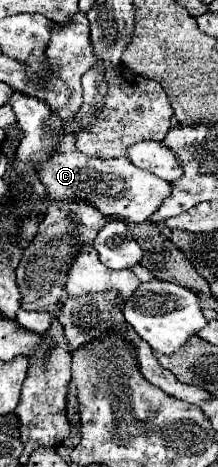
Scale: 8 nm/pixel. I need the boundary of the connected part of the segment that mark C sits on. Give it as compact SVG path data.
M63 135L57 147L53 149L53 155L35 169L39 181L45 185L49 203L55 201L93 203L93 207L97 207L97 211L103 213L105 217L121 219L125 223L147 221L171 191L171 185L167 181L159 179L157 175L151 175L149 171L135 167L125 157L97 159L79 153L73 135Z

